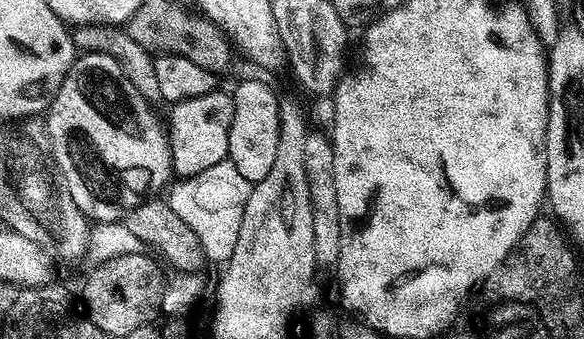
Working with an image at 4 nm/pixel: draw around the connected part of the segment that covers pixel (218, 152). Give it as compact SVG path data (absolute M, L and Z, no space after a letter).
M224 91L204 93L204 97L192 97L169 108L170 166L178 179L187 179L196 173L204 173L204 169L212 169L212 165L227 162L228 129L232 129L234 97L227 92L225 95Z

